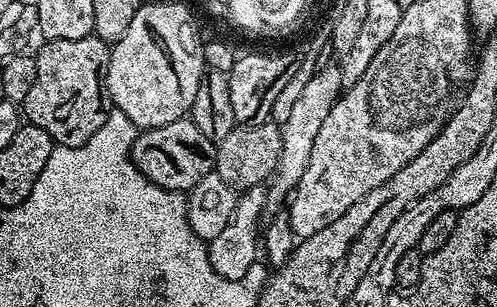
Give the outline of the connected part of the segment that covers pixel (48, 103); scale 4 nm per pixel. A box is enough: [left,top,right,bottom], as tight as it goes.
[20,35,111,147]

